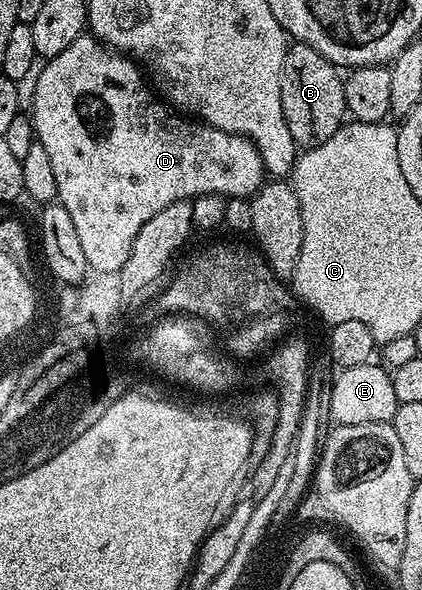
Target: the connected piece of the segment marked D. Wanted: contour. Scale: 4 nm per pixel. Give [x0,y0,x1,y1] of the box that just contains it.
[30,32,266,276]

